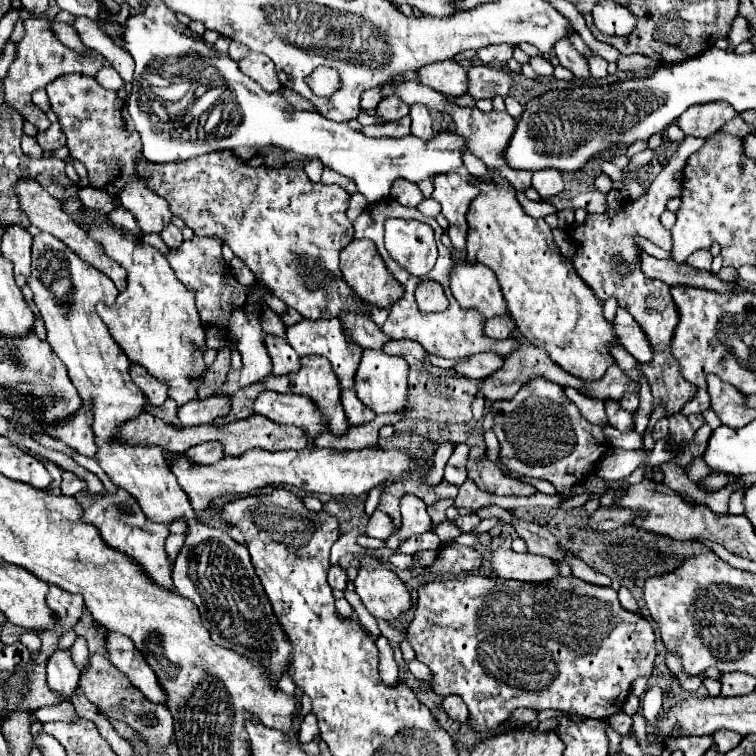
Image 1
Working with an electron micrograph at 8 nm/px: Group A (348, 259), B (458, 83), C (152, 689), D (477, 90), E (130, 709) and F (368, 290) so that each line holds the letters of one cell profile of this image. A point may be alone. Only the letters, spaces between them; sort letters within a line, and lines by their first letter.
A F
B
C
D
E

